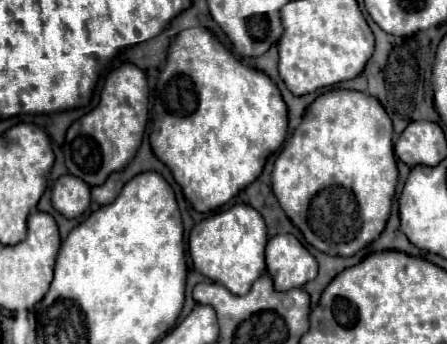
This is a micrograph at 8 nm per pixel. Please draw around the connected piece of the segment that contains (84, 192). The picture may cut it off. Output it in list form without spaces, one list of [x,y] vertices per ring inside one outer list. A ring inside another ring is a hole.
[[[63,175],[53,185],[51,203],[63,217],[75,219],[83,215],[91,203],[89,185],[85,181],[79,181],[79,177]]]

